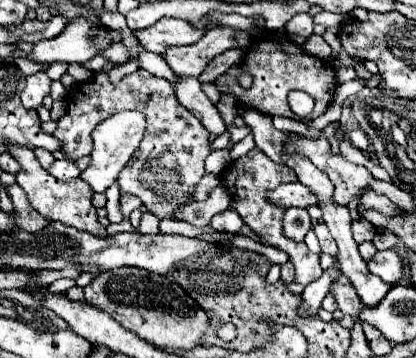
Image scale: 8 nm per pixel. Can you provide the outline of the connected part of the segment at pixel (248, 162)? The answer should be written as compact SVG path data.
M254 148L254 152L246 154L244 158L236 160L230 170L226 170L222 174L224 178L224 186L230 190L232 194L232 202L230 202L230 208L234 208L242 220L270 246L276 246L284 252L288 252L290 256L290 262L294 264L296 268L296 282L306 286L310 282L314 282L316 278L322 276L322 268L320 268L320 262L316 262L316 258L300 258L300 244L298 242L292 242L288 240L284 234L282 234L282 208L270 204L266 200L266 192L268 190L274 190L276 186L284 184L284 182L296 182L296 176L294 172L284 166L284 164L274 164L264 152L260 152L258 148Z

